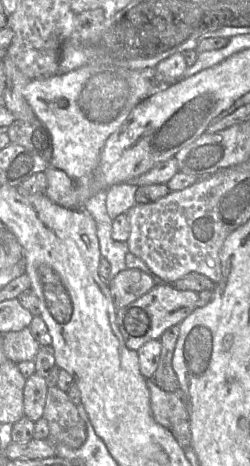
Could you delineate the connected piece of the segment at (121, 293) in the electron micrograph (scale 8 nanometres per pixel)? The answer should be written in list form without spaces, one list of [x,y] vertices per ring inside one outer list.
[[[125,269],[108,283],[117,310],[134,302],[155,286],[155,281],[139,269]]]

